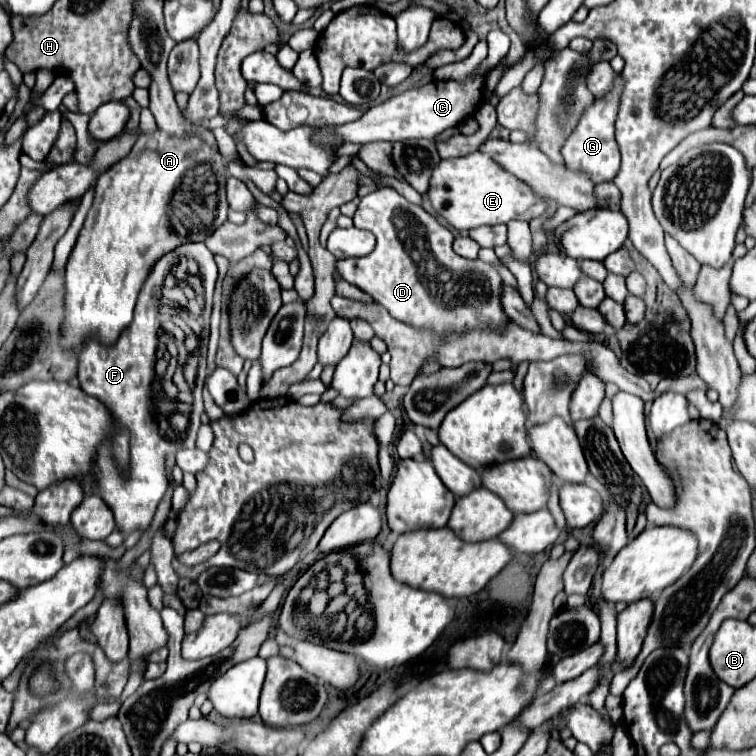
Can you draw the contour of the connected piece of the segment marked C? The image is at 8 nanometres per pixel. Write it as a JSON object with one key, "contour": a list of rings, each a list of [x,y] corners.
{"contour":[[[492,30],[487,35],[488,54],[475,71],[465,81],[431,81],[429,85],[421,89],[411,89],[401,95],[393,95],[381,105],[371,107],[363,119],[357,119],[347,125],[335,125],[335,127],[321,127],[313,133],[313,143],[321,147],[337,149],[345,143],[367,143],[367,141],[405,141],[405,139],[429,139],[433,141],[437,135],[441,135],[447,129],[453,129],[473,117],[477,109],[483,105],[483,89],[485,89],[485,77],[489,69],[497,67],[501,59],[507,55],[510,48],[510,39],[504,32]]]}

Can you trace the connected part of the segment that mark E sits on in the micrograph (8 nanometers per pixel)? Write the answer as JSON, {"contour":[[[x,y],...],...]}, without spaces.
{"contour":[[[469,153],[457,159],[441,159],[429,179],[427,197],[431,207],[455,229],[475,229],[481,225],[499,225],[511,219],[531,221],[543,215],[547,205],[529,185],[507,173],[487,153]]]}

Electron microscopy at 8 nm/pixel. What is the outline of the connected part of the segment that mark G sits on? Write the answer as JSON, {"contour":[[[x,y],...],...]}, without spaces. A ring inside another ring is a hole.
{"contour":[[[619,77],[615,81],[615,89],[603,97],[601,101],[595,101],[579,119],[579,125],[575,131],[569,135],[567,143],[561,149],[561,155],[565,165],[569,169],[579,169],[591,177],[593,183],[603,183],[603,181],[613,181],[617,171],[619,171],[619,147],[615,141],[615,119],[617,119],[617,105],[619,105],[619,95],[621,95],[623,79]]]}

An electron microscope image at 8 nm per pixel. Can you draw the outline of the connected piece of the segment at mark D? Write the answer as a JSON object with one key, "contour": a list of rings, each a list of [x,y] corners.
{"contour":[[[379,187],[377,191],[361,197],[359,207],[365,207],[367,219],[375,219],[375,249],[365,257],[338,260],[335,269],[339,275],[369,293],[379,301],[393,317],[411,323],[413,327],[431,327],[435,333],[445,335],[461,329],[481,329],[489,323],[501,323],[505,313],[499,303],[499,289],[503,285],[499,273],[481,259],[463,259],[453,251],[453,235],[447,227],[439,225],[427,211],[419,205],[409,203],[391,187]]]}

